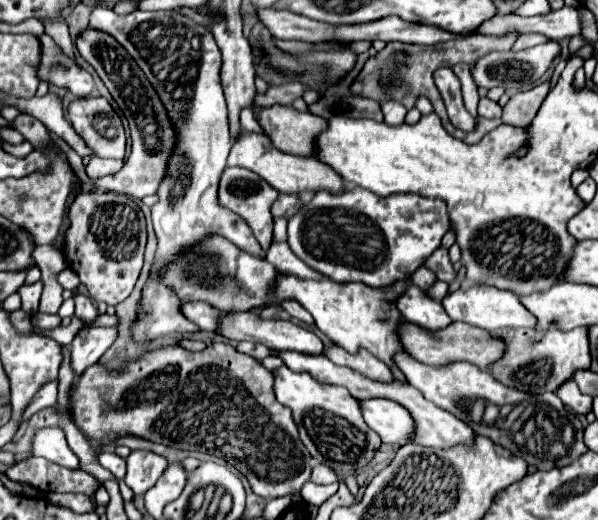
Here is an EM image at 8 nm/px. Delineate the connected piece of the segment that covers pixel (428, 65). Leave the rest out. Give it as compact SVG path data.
M518 32L504 34L504 36L468 36L464 40L448 40L448 42L440 42L440 44L434 44L434 46L416 46L416 44L412 46L412 44L390 42L382 52L378 52L378 56L368 58L368 62L364 64L364 70L360 72L360 76L356 78L356 82L352 86L352 92L358 94L358 96L370 96L372 100L378 100L378 102L384 102L384 100L404 102L406 100L406 108L408 110L414 108L414 102L416 102L418 96L426 96L432 102L436 114L442 120L442 126L446 128L446 132L450 136L454 136L454 138L458 138L458 140L462 140L466 144L480 142L486 132L490 132L494 126L500 124L500 120L480 118L476 130L472 130L472 132L464 132L464 130L454 128L450 124L448 116L446 116L446 110L444 110L444 104L442 104L442 96L440 96L438 88L434 86L432 74L434 74L434 70L438 70L442 66L452 66L456 62L470 64L470 60L476 60L478 56L484 56L486 52L510 50L518 36L520 36Z

